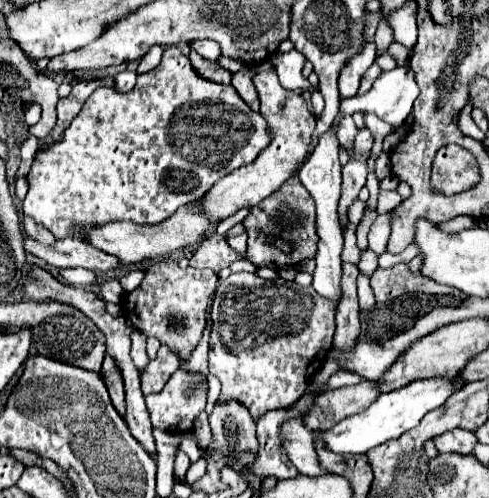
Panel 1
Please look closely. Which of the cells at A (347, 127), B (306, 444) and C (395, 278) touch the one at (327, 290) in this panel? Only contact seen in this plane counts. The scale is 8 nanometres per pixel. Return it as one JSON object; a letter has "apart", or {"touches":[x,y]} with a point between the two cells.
{"A":{"touches":[338,137]},"B":"apart","C":"apart"}

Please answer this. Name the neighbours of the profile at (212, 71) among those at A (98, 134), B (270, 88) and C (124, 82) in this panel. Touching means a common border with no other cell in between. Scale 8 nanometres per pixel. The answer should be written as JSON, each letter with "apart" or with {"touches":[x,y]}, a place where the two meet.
{"A":{"touches":[204,76]},"B":"apart","C":"apart"}

